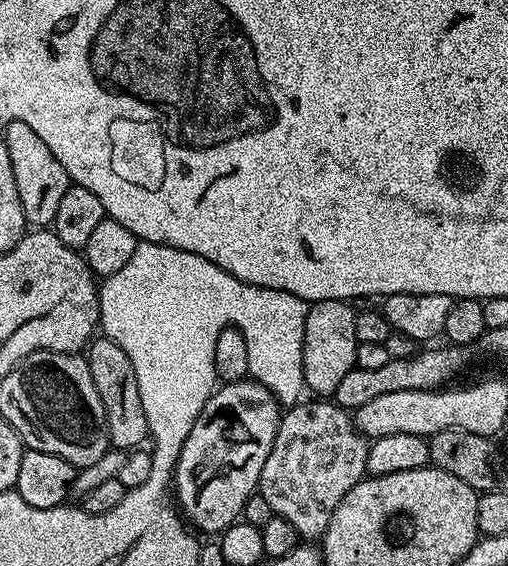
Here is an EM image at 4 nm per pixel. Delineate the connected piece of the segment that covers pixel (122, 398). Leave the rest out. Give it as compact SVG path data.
M106 337L93 338L86 348L86 358L90 365L90 377L94 377L94 389L102 397L102 409L106 409L108 442L113 448L130 452L139 448L143 439L149 438L146 409L142 409L142 396L138 393L138 377L134 377L134 365L126 357L126 349L114 345Z

